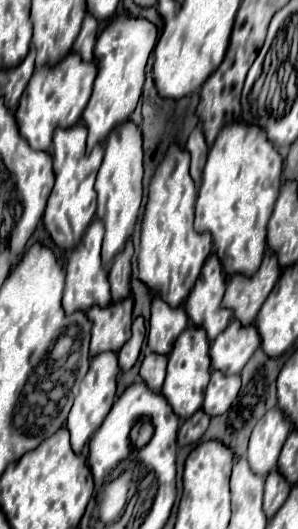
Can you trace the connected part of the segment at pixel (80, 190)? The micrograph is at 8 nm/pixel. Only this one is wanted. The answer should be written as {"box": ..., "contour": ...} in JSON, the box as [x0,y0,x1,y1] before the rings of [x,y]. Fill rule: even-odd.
{"box":[42,126,102,250],"contour":[[[80,126],[68,128],[68,134],[64,128],[62,128],[62,132],[56,128],[54,136],[52,136],[52,158],[54,158],[56,182],[54,182],[54,188],[48,198],[44,218],[42,218],[48,234],[64,250],[70,250],[70,248],[74,248],[74,244],[78,244],[78,240],[82,238],[82,232],[86,230],[86,224],[90,224],[90,220],[96,214],[94,180],[96,180],[96,172],[102,162],[102,148],[96,146],[88,154],[84,136],[80,136],[76,132],[72,134],[70,130],[80,130]]]}

